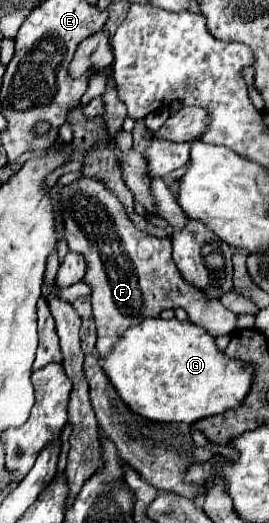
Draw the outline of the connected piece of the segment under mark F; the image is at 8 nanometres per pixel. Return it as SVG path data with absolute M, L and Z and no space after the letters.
M81 177L79 181L63 187L59 191L59 197L61 197L63 219L65 219L67 245L73 253L81 253L87 263L87 273L85 273L83 283L87 283L91 287L93 317L95 317L95 325L97 325L97 347L95 349L101 359L105 355L109 355L109 351L113 349L117 339L121 339L121 335L131 325L137 325L151 315L159 317L159 311L163 311L163 309L183 307L187 311L189 319L193 323L201 325L203 329L207 329L213 337L235 331L235 313L225 309L217 299L205 299L205 295L201 291L197 291L191 283L185 283L185 279L181 279L181 273L177 271L173 257L171 257L169 237L159 239L159 237L153 237L145 231L139 231L129 221L123 205L117 201L117 197L107 187L103 187L103 183L99 183L95 179Z

